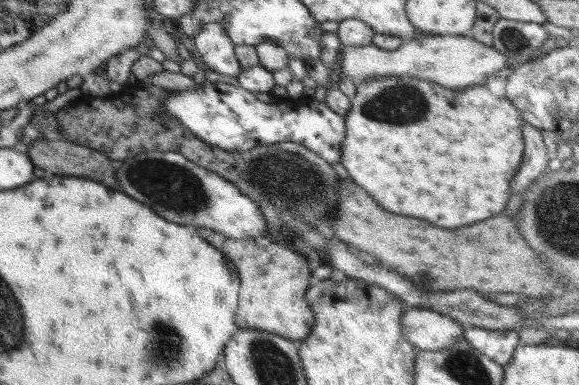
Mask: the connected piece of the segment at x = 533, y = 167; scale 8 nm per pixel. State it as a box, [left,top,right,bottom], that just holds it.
[512,122,552,193]

